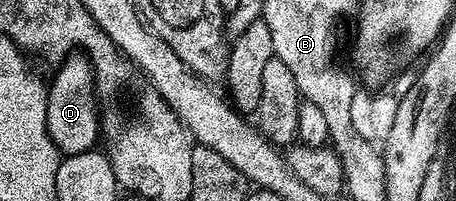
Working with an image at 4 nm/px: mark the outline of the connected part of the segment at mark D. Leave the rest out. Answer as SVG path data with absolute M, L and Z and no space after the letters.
M71 53L61 60L58 72L54 75L54 80L49 80L46 93L46 124L48 133L52 141L58 146L59 152L63 156L84 153L95 150L97 141L100 139L100 119L98 123L98 99L96 94L96 80L94 78L94 68L90 66L90 60L82 53Z

